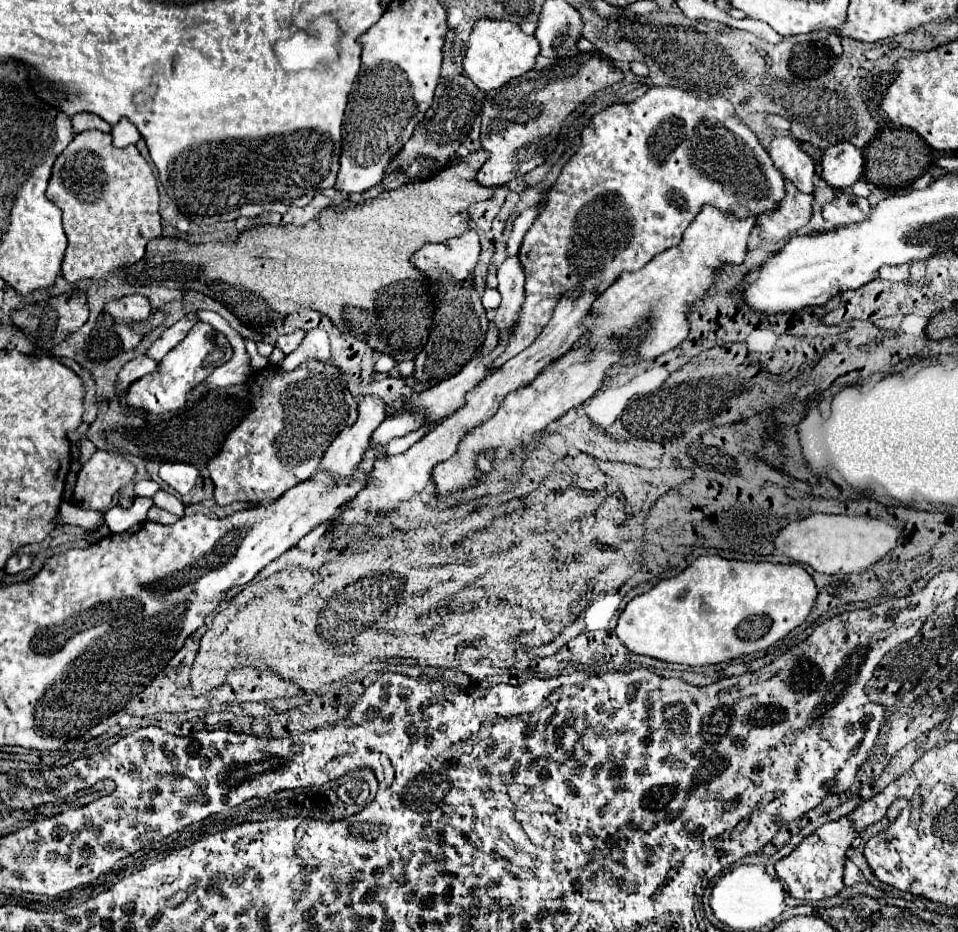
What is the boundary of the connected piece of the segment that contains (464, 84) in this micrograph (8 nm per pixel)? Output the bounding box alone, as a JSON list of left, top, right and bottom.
[377,74,485,190]

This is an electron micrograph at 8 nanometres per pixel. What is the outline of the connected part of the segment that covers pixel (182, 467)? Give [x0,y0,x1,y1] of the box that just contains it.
[159,464,199,496]

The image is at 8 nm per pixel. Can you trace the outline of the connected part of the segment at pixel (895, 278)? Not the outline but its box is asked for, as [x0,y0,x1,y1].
[879,266,909,282]

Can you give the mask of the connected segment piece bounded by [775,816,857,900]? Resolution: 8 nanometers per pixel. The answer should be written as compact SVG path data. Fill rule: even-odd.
M843 816L841 820L833 820L817 828L811 836L807 836L803 844L803 860L801 860L801 844L785 858L781 858L775 864L777 876L787 884L787 892L793 898L805 898L805 900L825 900L841 892L841 878L843 878L843 864L845 854L853 838L857 836L857 830L853 830L855 820L851 816Z

